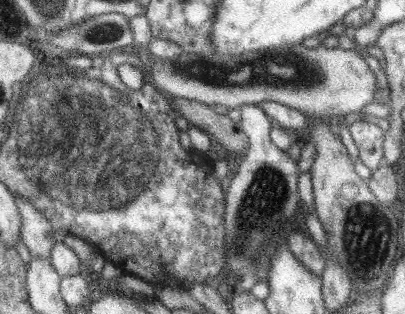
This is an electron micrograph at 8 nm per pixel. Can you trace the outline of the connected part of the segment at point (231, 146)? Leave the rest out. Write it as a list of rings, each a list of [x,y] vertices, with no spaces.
[[[171,98],[172,107],[178,115],[185,118],[190,126],[204,131],[208,137],[214,137],[225,151],[244,155],[247,150],[246,134],[240,129],[239,122],[232,122],[228,116],[216,113],[209,104],[184,98]]]

